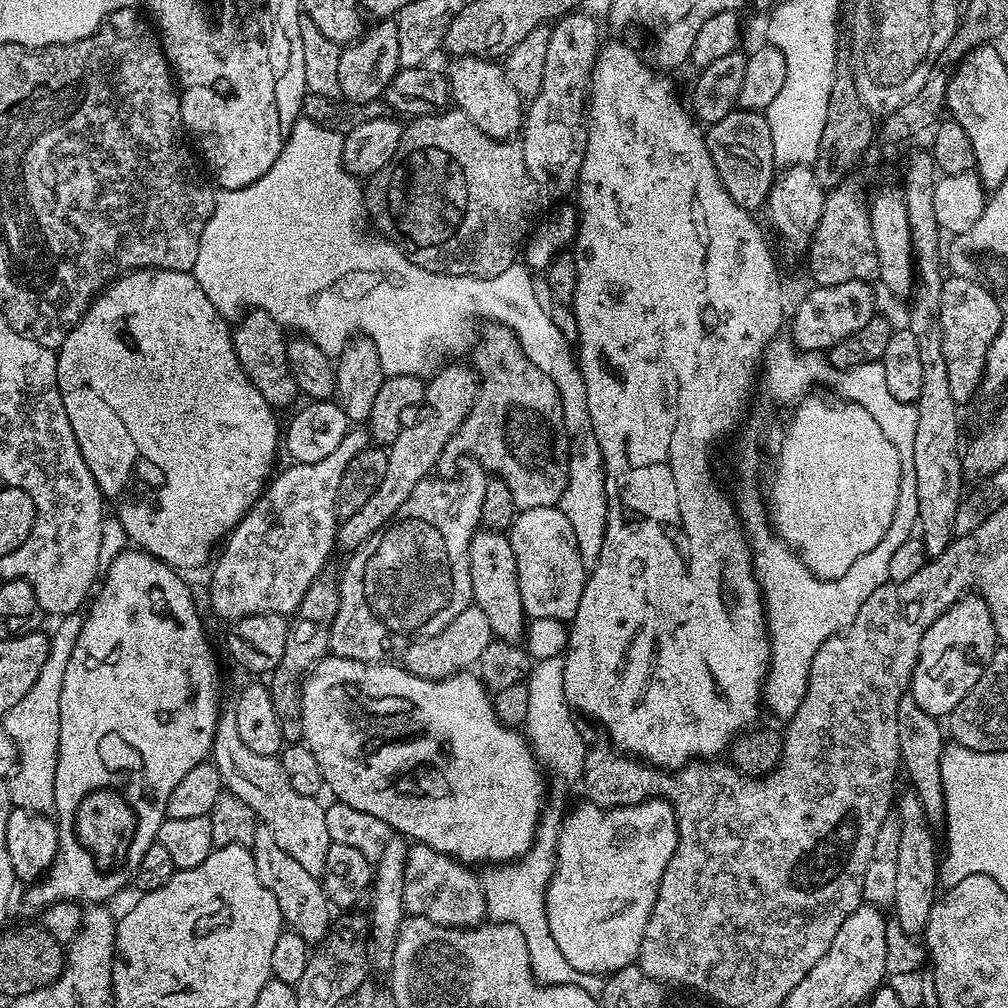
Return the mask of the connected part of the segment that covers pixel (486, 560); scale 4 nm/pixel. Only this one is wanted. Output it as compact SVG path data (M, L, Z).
M478 530L470 542L470 586L472 603L486 614L497 640L517 643L524 635L526 617L518 590L518 566L507 535L500 530Z

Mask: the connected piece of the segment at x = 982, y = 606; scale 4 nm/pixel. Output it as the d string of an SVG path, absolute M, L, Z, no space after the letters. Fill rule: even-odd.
M978 594L961 596L958 603L948 607L933 622L930 630L926 630L926 634L922 638L918 662L914 666L910 685L911 696L916 699L918 706L922 706L922 710L926 710L926 714L937 718L947 718L954 710L954 706L958 706L958 702L962 702L962 698L966 698L966 694L970 694L970 690L974 690L974 682L978 682L978 678L982 678L982 670L990 662L990 658L996 652L997 647L994 618L990 618L988 603Z

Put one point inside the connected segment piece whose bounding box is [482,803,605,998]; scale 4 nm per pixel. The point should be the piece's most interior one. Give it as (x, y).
(515, 892)

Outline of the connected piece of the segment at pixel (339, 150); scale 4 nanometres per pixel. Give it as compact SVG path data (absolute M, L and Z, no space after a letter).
M303 118L297 119L295 126L289 131L286 146L282 150L282 154L278 154L278 162L274 162L274 166L270 166L270 170L266 170L266 174L262 174L262 178L258 178L258 182L245 188L230 188L229 192L229 196L224 196L224 200L220 200L215 219L209 224L203 240L200 241L198 258L191 271L192 275L196 277L198 286L202 286L206 298L210 298L210 302L214 302L214 306L225 318L239 317L245 311L246 306L249 309L261 308L266 310L266 314L270 314L270 318L278 321L281 328L285 330L297 328L300 331L297 333L301 337L312 340L314 346L318 346L318 350L322 350L322 354L333 358L339 357L340 351L348 345L353 334L359 334L361 337L374 342L385 377L398 375L423 377L424 372L429 371L428 373L431 373L433 371L432 364L437 363L436 365L439 365L441 363L439 360L443 356L448 356L451 352L464 352L468 347L469 351L478 336L476 316L489 316L492 319L489 321L505 328L511 328L516 333L516 340L520 343L520 348L526 354L526 358L530 358L534 362L534 366L538 366L538 370L542 370L542 374L546 374L546 378L550 378L550 382L554 382L554 386L558 386L558 394L562 398L564 429L569 440L569 458L566 490L562 494L558 507L560 512L566 514L567 520L570 521L570 527L574 529L574 538L578 538L578 554L582 554L584 567L591 570L602 554L602 538L606 534L608 499L604 485L604 459L600 453L598 438L594 434L590 422L590 410L586 406L586 386L580 373L577 357L574 355L573 345L566 338L562 338L562 330L558 330L558 326L554 326L554 322L550 322L550 318L546 318L542 306L538 306L538 298L534 298L534 286L532 285L533 273L523 263L517 262L511 264L506 270L502 270L502 274L498 274L492 280L479 280L473 276L445 277L412 263L391 240L383 239L375 231L370 230L370 221L364 207L364 188L361 181L344 166L344 136L334 130L326 130L326 126L318 126Z

